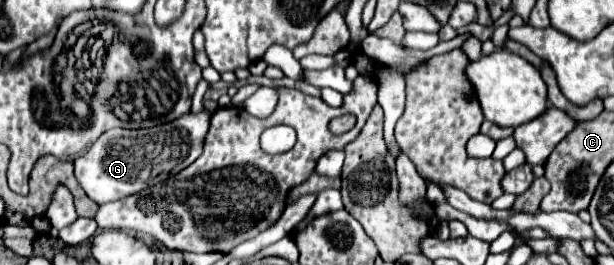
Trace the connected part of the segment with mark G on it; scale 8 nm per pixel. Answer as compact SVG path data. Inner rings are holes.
M203 108L198 115L188 113L174 123L164 123L150 129L110 129L88 149L86 155L74 161L74 175L86 195L96 203L120 201L140 193L180 173L198 159L211 115Z

